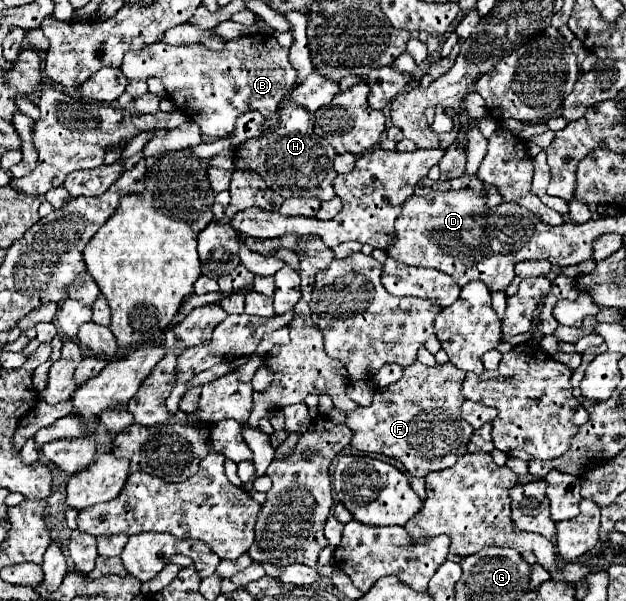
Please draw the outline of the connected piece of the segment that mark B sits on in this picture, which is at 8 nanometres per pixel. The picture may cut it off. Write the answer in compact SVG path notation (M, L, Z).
M249 34L225 42L225 48L219 52L201 44L167 46L155 42L147 46L147 50L127 52L121 70L129 80L147 80L151 76L161 78L173 104L183 110L189 120L197 122L205 136L225 138L233 134L241 114L257 110L265 118L271 118L277 112L283 94L295 88L297 78L287 56L289 50L283 48L275 36Z

